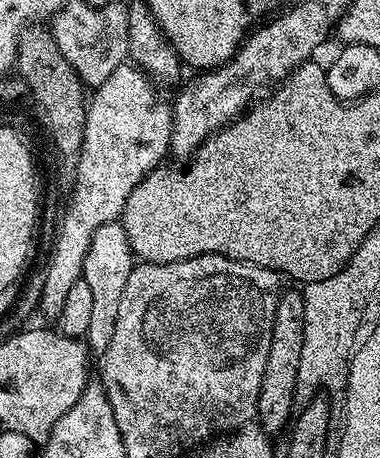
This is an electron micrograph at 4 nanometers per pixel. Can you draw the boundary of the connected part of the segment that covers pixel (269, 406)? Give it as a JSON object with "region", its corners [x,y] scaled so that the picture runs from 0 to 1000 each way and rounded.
{"region":[[[745,633],[732,648],[726,692],[716,701],[716,753],[705,753],[705,797],[695,797],[689,856],[679,869],[674,921],[703,950],[729,952],[729,941],[750,943],[779,886],[779,814],[787,812],[789,769],[800,747],[800,648],[797,638]]]}

